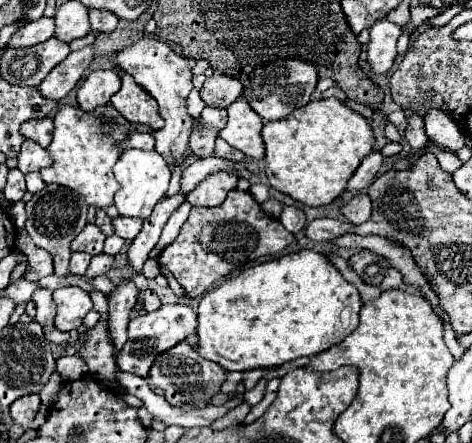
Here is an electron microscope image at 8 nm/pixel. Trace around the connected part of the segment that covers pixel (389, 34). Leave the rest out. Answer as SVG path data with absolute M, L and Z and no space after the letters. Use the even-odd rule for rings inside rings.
M379 20L369 32L371 40L367 44L367 62L375 74L385 74L397 58L397 38L401 36L401 28L389 20Z

